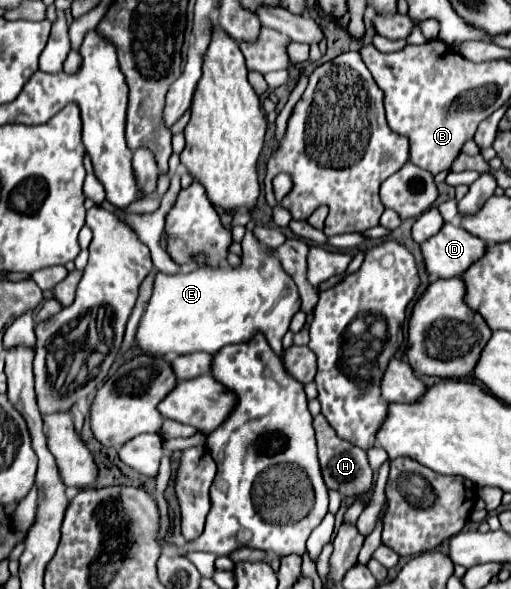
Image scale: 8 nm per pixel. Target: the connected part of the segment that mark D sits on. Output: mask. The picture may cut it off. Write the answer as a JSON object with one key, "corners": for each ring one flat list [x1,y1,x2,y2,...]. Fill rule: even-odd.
{"corners":[[445,224,439,234,421,244,421,250,430,281,434,282,439,278,461,276,475,260,483,258,487,244,461,226]]}

